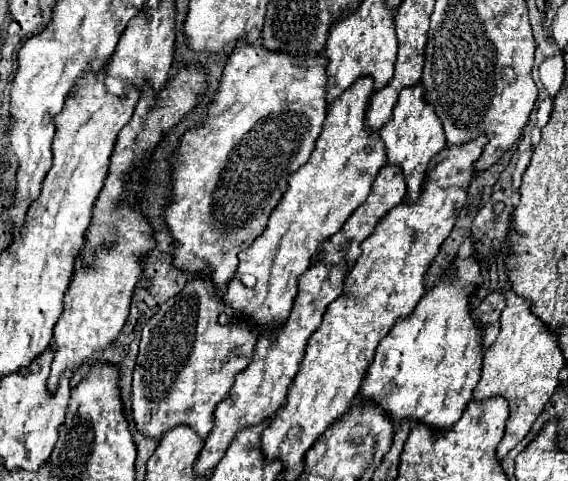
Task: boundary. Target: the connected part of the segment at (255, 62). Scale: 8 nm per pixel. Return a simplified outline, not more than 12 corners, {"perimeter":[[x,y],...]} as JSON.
{"perimeter":[[240,41],[172,157],[174,265],[218,289],[326,119],[324,55]]}

